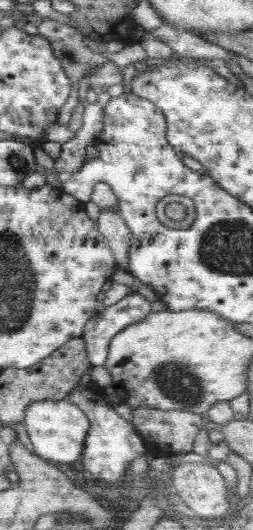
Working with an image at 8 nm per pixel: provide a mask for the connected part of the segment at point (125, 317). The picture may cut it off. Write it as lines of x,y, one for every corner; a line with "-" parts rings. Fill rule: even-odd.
140,293
130,294
104,307
99,305
95,313
84,325
81,338
86,345
87,357
90,365
103,365
106,362
110,345
116,333
122,329
142,321
153,310
153,305

